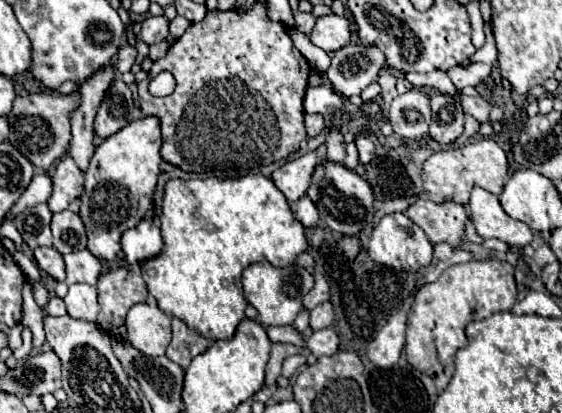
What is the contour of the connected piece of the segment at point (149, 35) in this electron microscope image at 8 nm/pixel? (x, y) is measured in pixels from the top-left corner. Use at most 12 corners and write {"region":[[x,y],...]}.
{"region":[[148,16],[136,40],[150,46],[166,40],[168,20]]}

